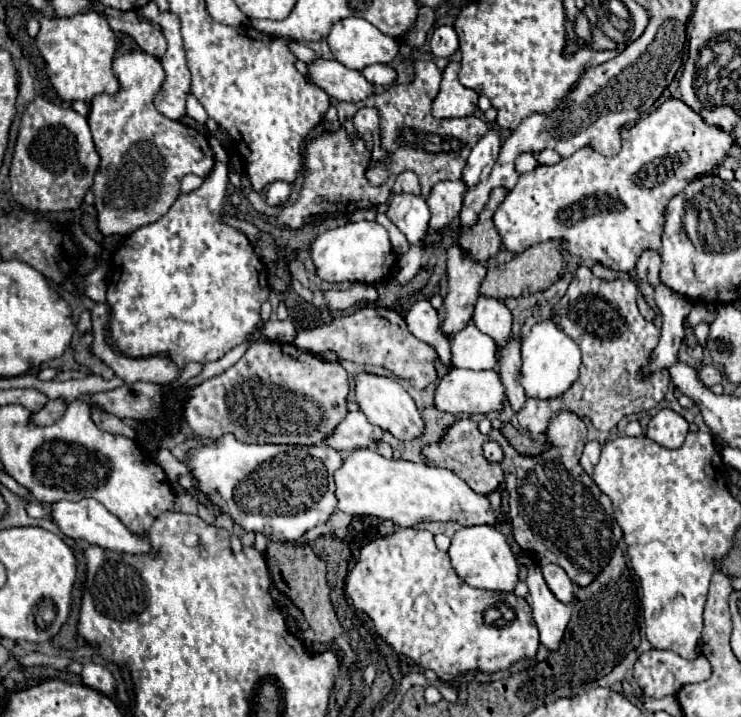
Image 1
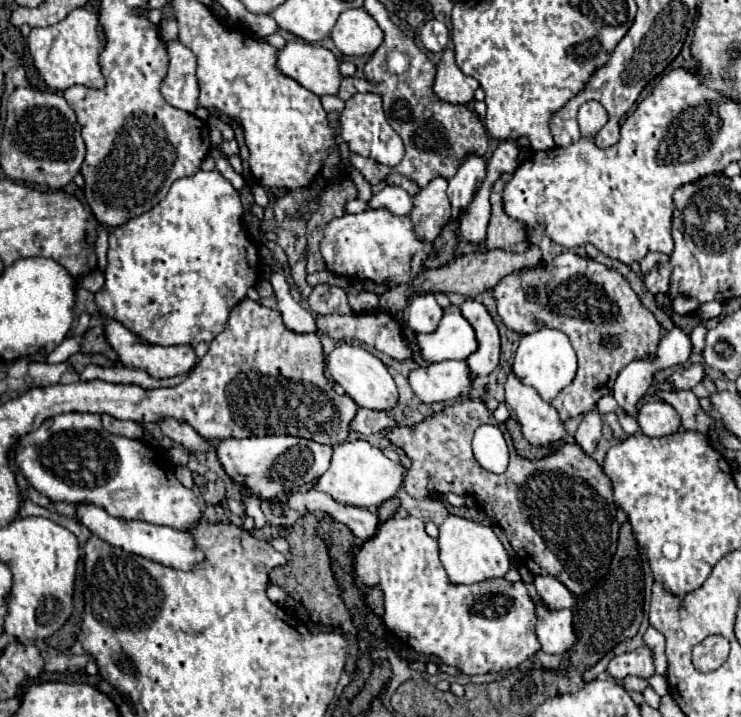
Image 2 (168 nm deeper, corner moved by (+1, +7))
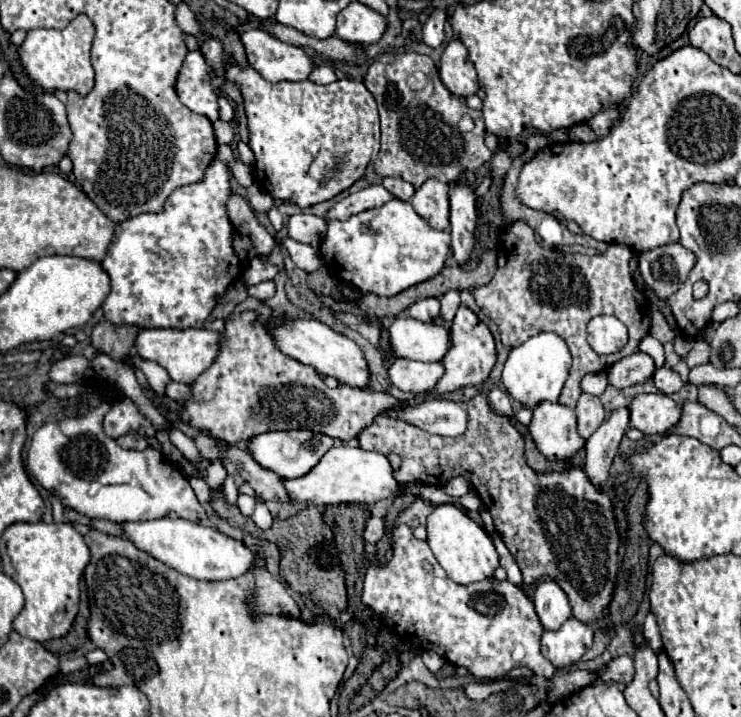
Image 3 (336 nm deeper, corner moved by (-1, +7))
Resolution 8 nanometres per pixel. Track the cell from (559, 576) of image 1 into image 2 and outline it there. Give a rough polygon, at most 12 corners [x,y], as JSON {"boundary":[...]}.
{"boundary":[[556,577],[534,579],[540,599],[550,609],[574,605],[574,595]]}

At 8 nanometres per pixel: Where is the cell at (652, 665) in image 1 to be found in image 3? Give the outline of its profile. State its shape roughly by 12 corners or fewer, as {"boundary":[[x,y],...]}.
{"boundary":[[408,525],[360,599],[482,679],[546,679],[518,585],[454,583]]}

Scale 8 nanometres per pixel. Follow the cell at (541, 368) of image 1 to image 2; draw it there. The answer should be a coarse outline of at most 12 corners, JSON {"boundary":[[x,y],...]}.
{"boundary":[[562,331],[520,339],[512,371],[552,401],[576,375]]}

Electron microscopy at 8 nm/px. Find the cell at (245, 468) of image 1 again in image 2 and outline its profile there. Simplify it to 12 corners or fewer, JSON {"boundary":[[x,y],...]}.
{"boundary":[[300,437],[222,439],[216,457],[242,493],[306,491],[332,447]]}

